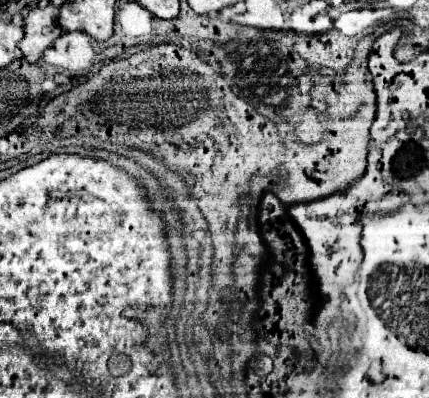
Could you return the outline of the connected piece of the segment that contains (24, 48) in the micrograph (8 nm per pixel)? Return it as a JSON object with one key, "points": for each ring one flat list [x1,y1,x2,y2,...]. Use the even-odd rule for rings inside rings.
{"points":[[48,3,44,9,32,9,24,19,24,37,18,43,18,47,30,63,36,63,42,57,42,53,52,45,52,41,60,37,62,29,60,25,56,25,56,17,58,9,52,3]]}

